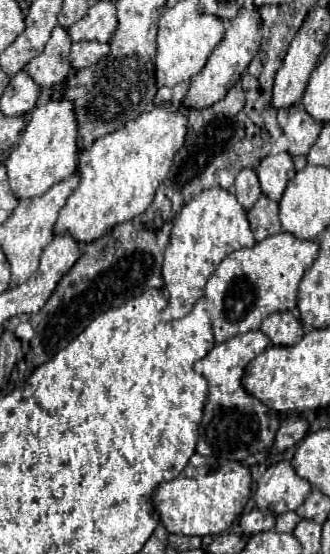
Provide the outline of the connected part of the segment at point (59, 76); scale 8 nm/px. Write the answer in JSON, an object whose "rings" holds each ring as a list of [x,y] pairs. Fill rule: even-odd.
{"rings":[[[55,27],[43,53],[29,61],[25,71],[39,87],[53,87],[65,83],[73,67],[69,65],[71,37],[63,27]]]}

